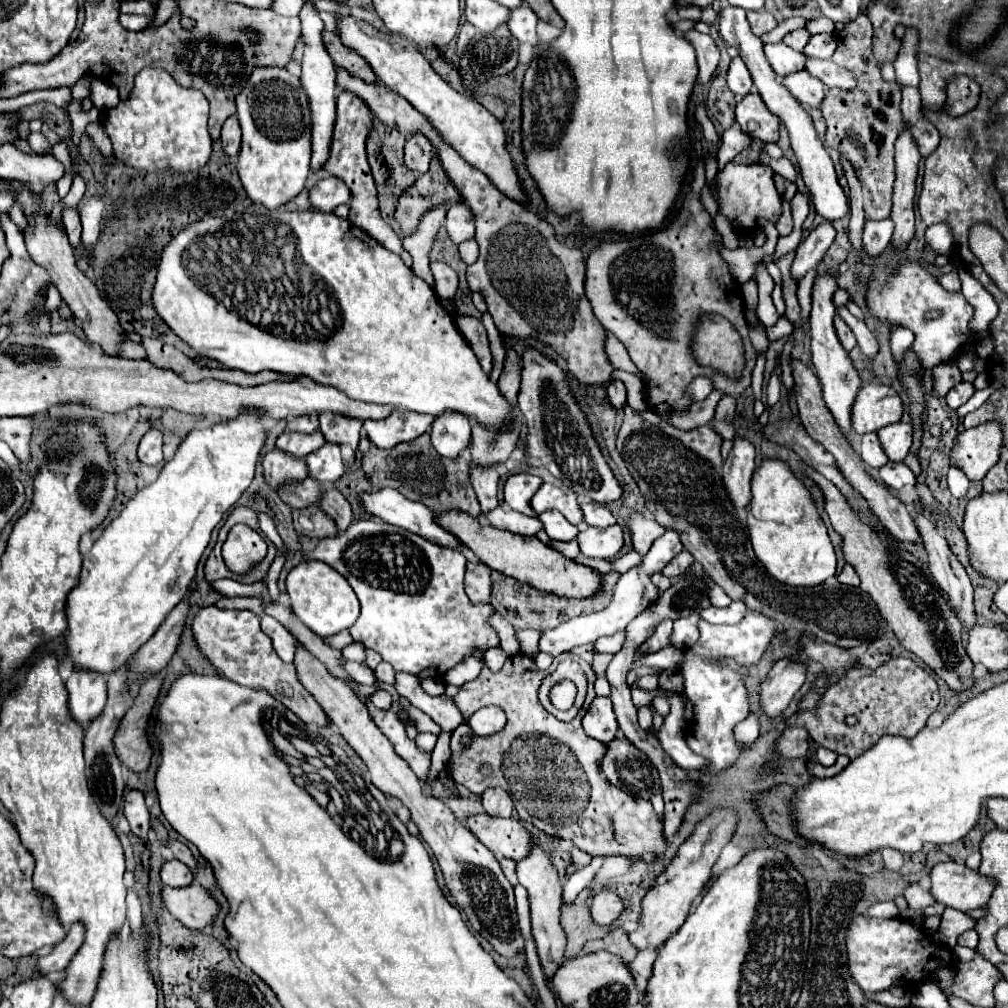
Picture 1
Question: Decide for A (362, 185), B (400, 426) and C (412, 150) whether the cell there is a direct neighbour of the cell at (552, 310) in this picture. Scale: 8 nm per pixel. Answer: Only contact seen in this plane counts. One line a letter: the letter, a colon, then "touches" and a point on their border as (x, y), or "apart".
A: touches (360, 99)
B: apart
C: touches (425, 136)

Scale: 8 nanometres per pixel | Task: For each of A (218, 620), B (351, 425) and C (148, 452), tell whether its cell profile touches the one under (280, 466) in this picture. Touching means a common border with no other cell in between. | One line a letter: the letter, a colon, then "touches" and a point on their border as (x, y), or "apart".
A: apart
B: apart
C: apart

